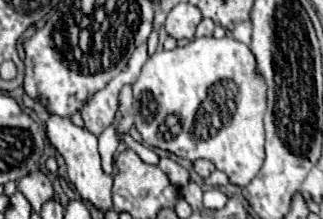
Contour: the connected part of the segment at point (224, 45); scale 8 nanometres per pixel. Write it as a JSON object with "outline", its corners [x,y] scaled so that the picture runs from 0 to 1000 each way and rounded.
{"outline":[[[700,132],[687,178],[607,169],[570,215],[533,233],[483,233],[452,297],[427,370],[415,379],[415,534],[452,662],[526,689],[563,726],[644,726],[669,772],[693,781],[718,845],[768,845],[817,744],[817,580],[811,534],[824,516],[824,379],[793,324],[793,260],[768,205],[731,187]]]}

